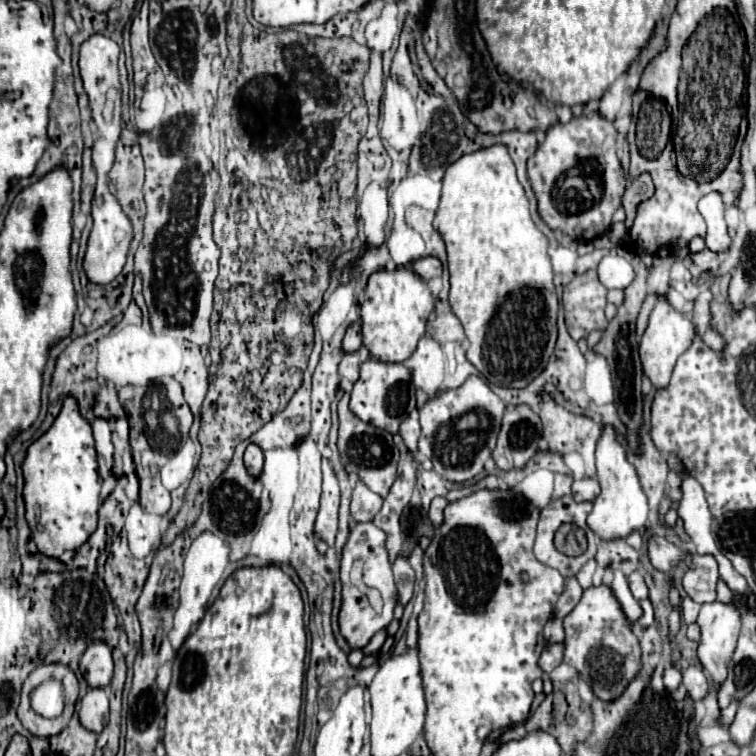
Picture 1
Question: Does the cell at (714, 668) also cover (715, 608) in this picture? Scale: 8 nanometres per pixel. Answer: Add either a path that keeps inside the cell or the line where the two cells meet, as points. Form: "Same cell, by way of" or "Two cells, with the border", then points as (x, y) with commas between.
Same cell, by way of (710, 664), (720, 619)

